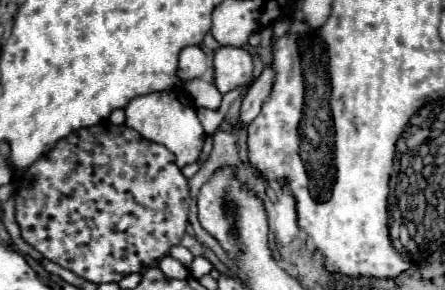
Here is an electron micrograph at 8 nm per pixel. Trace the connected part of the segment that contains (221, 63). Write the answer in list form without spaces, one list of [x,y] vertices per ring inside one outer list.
[[[219,47],[213,57],[215,87],[219,93],[227,93],[235,87],[245,87],[253,77],[253,59],[245,49]]]

